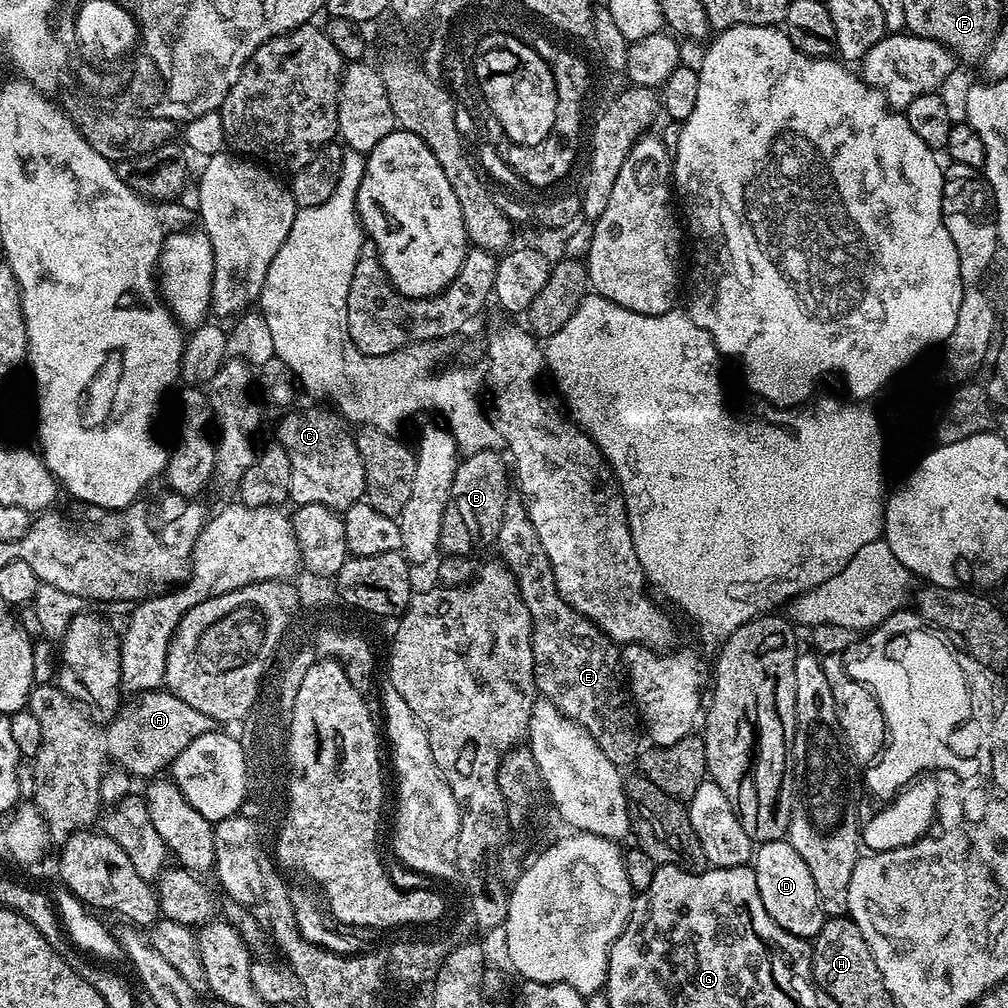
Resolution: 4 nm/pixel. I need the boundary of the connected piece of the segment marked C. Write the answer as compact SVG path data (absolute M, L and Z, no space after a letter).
M308 408L305 412L296 412L297 410L289 411L280 420L280 425L277 426L276 432L278 435L278 443L286 450L287 457L290 458L290 500L293 505L299 506L301 504L321 504L333 510L343 510L357 503L363 497L364 483L366 482L366 474L362 470L362 458L358 454L358 446L354 439L353 433L348 433L349 429L346 427L345 421L341 419L335 411L327 412L324 408Z

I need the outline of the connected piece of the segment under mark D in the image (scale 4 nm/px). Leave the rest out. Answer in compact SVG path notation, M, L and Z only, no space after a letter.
M787 839L771 840L759 845L754 852L754 867L758 894L762 894L762 906L766 906L766 914L795 936L815 938L818 930L822 930L825 922L824 911L818 902L818 890L814 890L814 878L810 875L810 866L802 862L802 854L794 850Z

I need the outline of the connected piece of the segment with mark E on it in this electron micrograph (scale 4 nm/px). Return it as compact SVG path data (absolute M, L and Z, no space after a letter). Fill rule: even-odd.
M509 495L502 510L502 526L494 545L499 559L512 572L520 591L520 601L532 619L532 657L536 663L534 679L539 695L553 703L558 711L581 724L594 738L610 762L625 766L642 751L642 724L629 697L620 693L616 681L617 645L592 621L579 616L558 594L554 570L519 495Z

